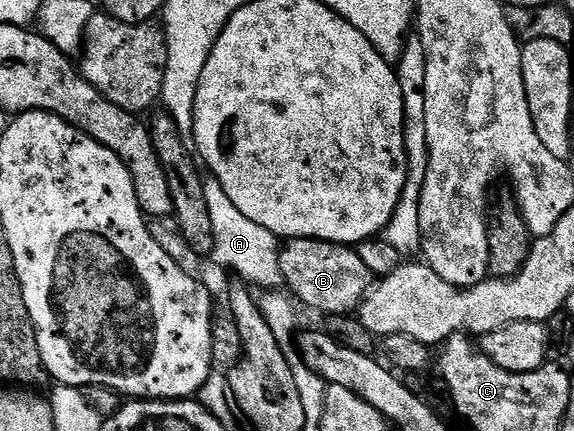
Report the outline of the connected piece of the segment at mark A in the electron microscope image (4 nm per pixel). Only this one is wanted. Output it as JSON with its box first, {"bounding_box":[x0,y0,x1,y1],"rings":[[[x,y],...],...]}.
{"bounding_box":[203,178,281,288],"rings":[[[205,178],[203,184],[206,209],[210,213],[210,225],[214,237],[211,258],[217,259],[226,270],[241,275],[245,279],[243,282],[253,288],[281,286],[278,236],[270,233],[270,229],[262,229],[262,225],[254,225],[254,221],[250,221],[250,217],[242,217],[242,213],[238,213],[238,209],[234,205],[234,201],[230,201],[230,197],[226,197],[226,193],[217,179]]]}

